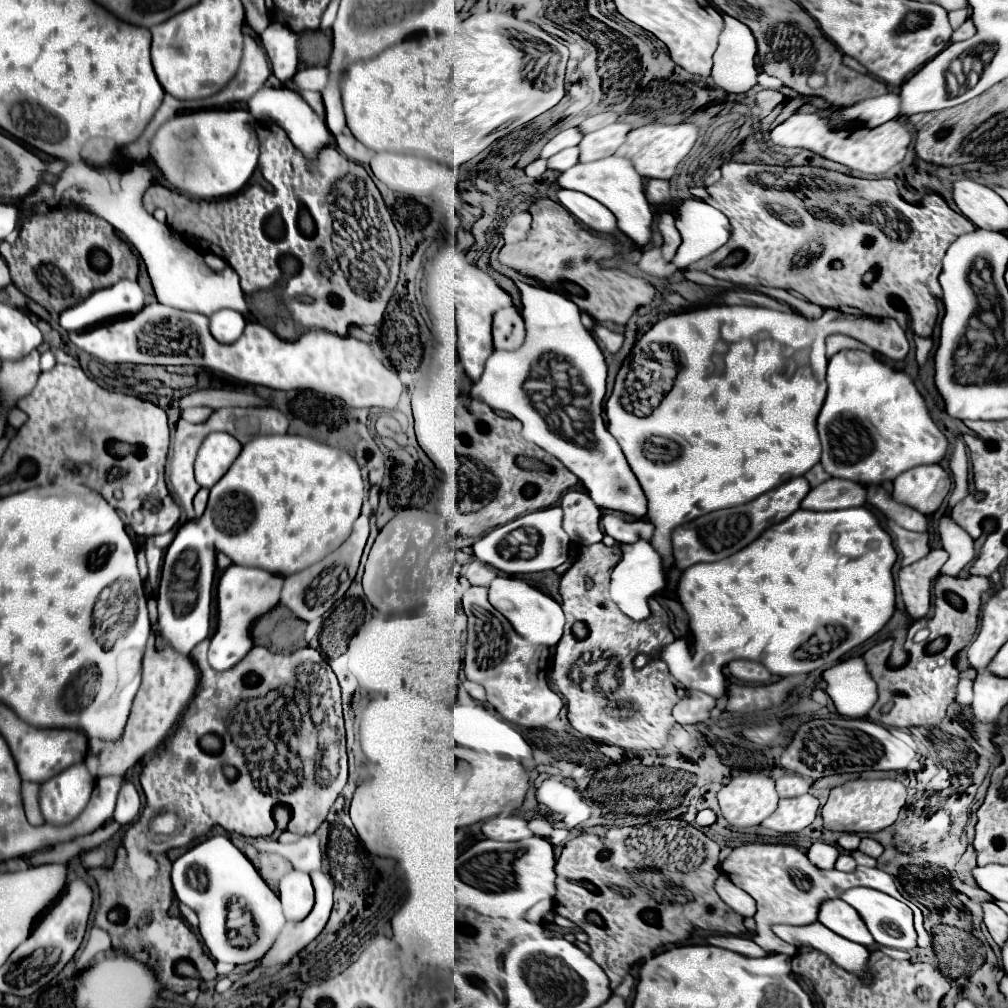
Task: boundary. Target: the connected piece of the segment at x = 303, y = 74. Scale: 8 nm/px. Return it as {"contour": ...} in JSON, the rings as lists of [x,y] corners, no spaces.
{"contour":[[[310,67],[304,71],[298,71],[294,75],[294,81],[300,89],[308,89],[322,92],[325,86],[325,81],[328,81],[328,73],[326,67]]]}

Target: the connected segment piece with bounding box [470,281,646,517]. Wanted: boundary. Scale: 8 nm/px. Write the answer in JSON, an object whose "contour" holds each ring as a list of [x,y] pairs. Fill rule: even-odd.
{"contour":[[[518,283],[518,289],[522,293],[522,307],[524,307],[524,319],[526,321],[536,321],[536,331],[528,335],[526,343],[516,349],[516,351],[500,351],[494,349],[492,355],[486,361],[486,369],[480,381],[476,381],[472,385],[470,395],[474,399],[480,399],[484,403],[488,403],[492,409],[500,409],[506,411],[510,415],[514,415],[518,421],[522,421],[524,425],[524,437],[532,443],[536,443],[538,447],[542,447],[546,453],[554,455],[556,459],[560,459],[586,487],[588,495],[592,497],[592,501],[598,507],[604,509],[614,509],[614,511],[624,511],[630,513],[634,517],[644,517],[646,515],[646,497],[638,485],[636,475],[632,473],[632,469],[626,463],[624,453],[620,451],[618,441],[608,433],[604,419],[602,419],[602,399],[606,395],[606,363],[604,363],[604,355],[598,349],[594,337],[590,335],[590,331],[582,325],[580,321],[580,309],[574,301],[570,301],[566,295],[556,293],[556,291],[548,291],[548,289],[540,289],[540,287],[532,287],[526,283]],[[542,353],[556,353],[560,357],[564,357],[568,363],[572,363],[578,369],[578,383],[570,385],[570,399],[558,399],[558,403],[552,405],[536,405],[532,401],[532,393],[524,387],[524,381],[530,377],[530,367],[534,363],[538,363],[538,359],[542,357]]]}

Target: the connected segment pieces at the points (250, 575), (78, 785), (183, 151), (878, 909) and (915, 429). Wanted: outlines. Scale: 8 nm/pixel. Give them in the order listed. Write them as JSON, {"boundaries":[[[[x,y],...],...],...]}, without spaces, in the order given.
{"boundaries":[[[[230,565],[224,575],[218,581],[218,629],[210,641],[208,661],[212,669],[226,671],[234,667],[246,651],[252,649],[252,637],[250,637],[250,625],[278,605],[282,589],[282,577],[272,575],[264,569],[256,567],[242,567],[242,565]]],[[[76,763],[74,767],[54,775],[54,779],[40,785],[38,793],[44,821],[58,827],[72,823],[88,805],[92,789],[94,777],[90,775],[86,763]]],[[[202,109],[176,115],[150,141],[150,159],[176,191],[192,199],[234,195],[248,183],[258,163],[258,137],[252,123],[252,115],[244,109]]],[[[854,887],[846,893],[842,893],[840,899],[844,899],[848,905],[852,905],[860,913],[862,921],[866,923],[868,931],[872,933],[872,937],[878,945],[904,949],[904,951],[916,947],[916,931],[914,931],[914,925],[912,925],[912,909],[908,905],[904,905],[902,901],[898,901],[898,899],[886,895],[886,893],[880,893],[876,889],[866,889],[866,887]]],[[[840,351],[828,361],[826,382],[826,401],[818,415],[818,433],[822,441],[820,463],[830,477],[850,479],[862,485],[878,485],[894,481],[898,475],[914,467],[936,465],[948,457],[950,443],[946,435],[932,421],[924,397],[904,371],[878,361],[874,355],[864,351]]]]}

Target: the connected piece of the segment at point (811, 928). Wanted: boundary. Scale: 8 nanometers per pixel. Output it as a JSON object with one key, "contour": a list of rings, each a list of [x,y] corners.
{"contour":[[[812,923],[806,927],[790,927],[790,925],[774,925],[772,931],[786,943],[794,947],[812,947],[816,951],[826,953],[838,967],[852,973],[854,977],[872,983],[872,973],[868,973],[870,951],[864,945],[846,941],[822,927],[822,923]]]}

